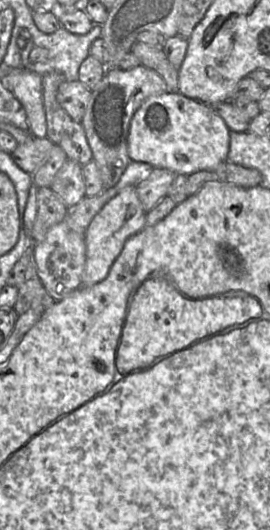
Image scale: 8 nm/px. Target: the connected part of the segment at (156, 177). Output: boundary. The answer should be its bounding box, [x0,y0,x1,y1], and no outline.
[136,168,175,212]

